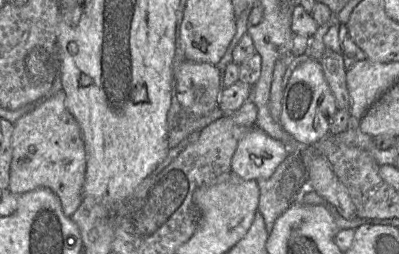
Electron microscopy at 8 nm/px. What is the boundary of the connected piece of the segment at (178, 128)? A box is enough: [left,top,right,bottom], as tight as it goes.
[167,87,224,148]

